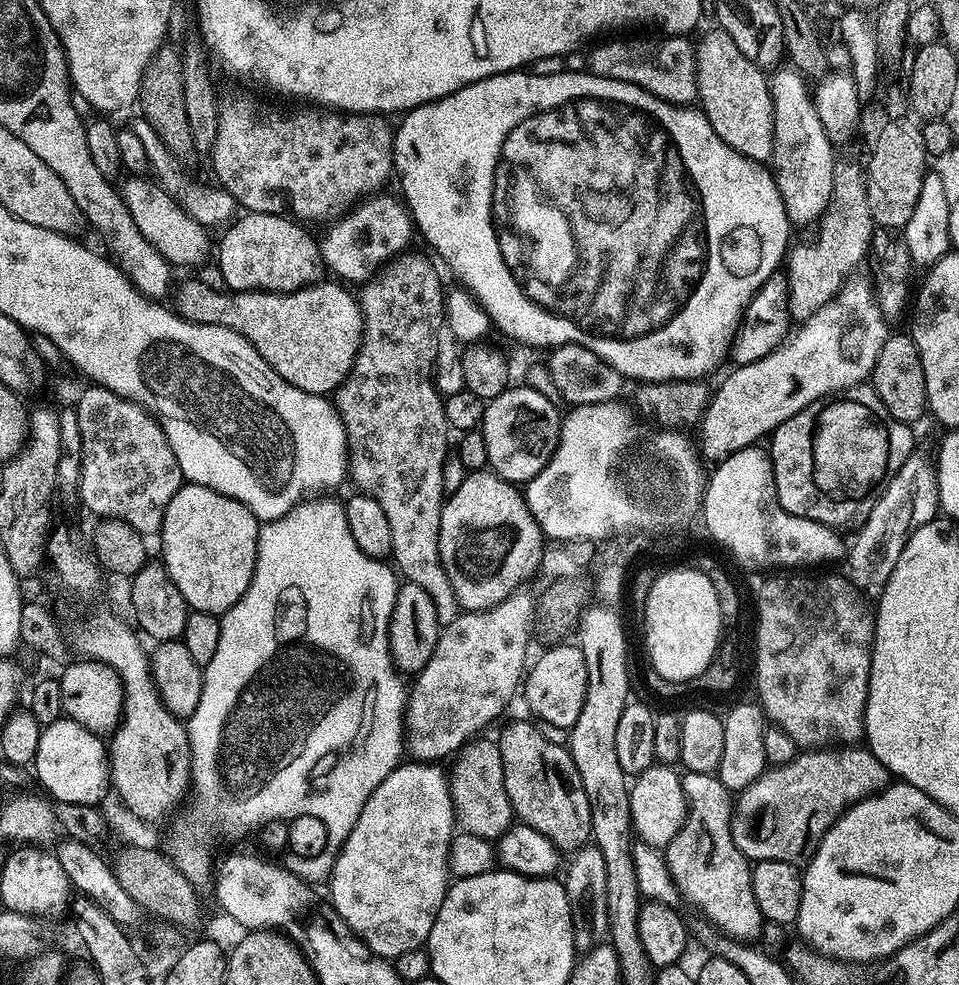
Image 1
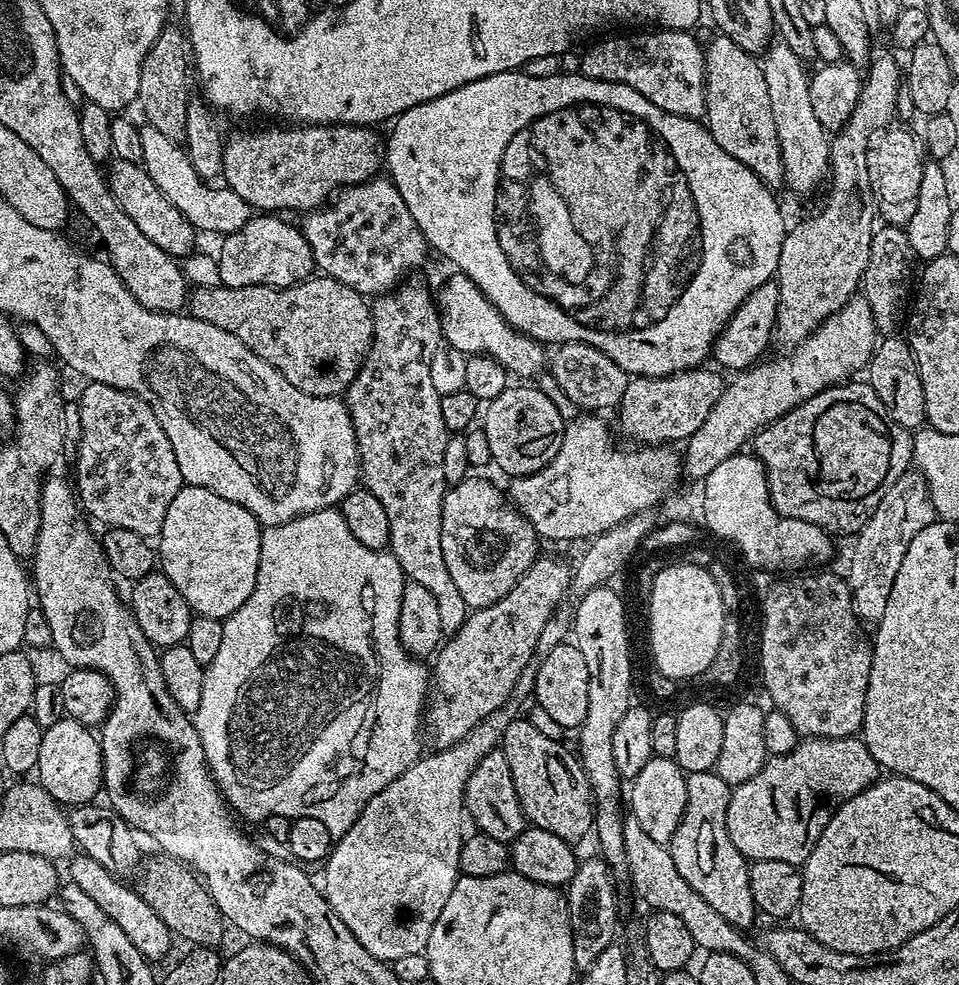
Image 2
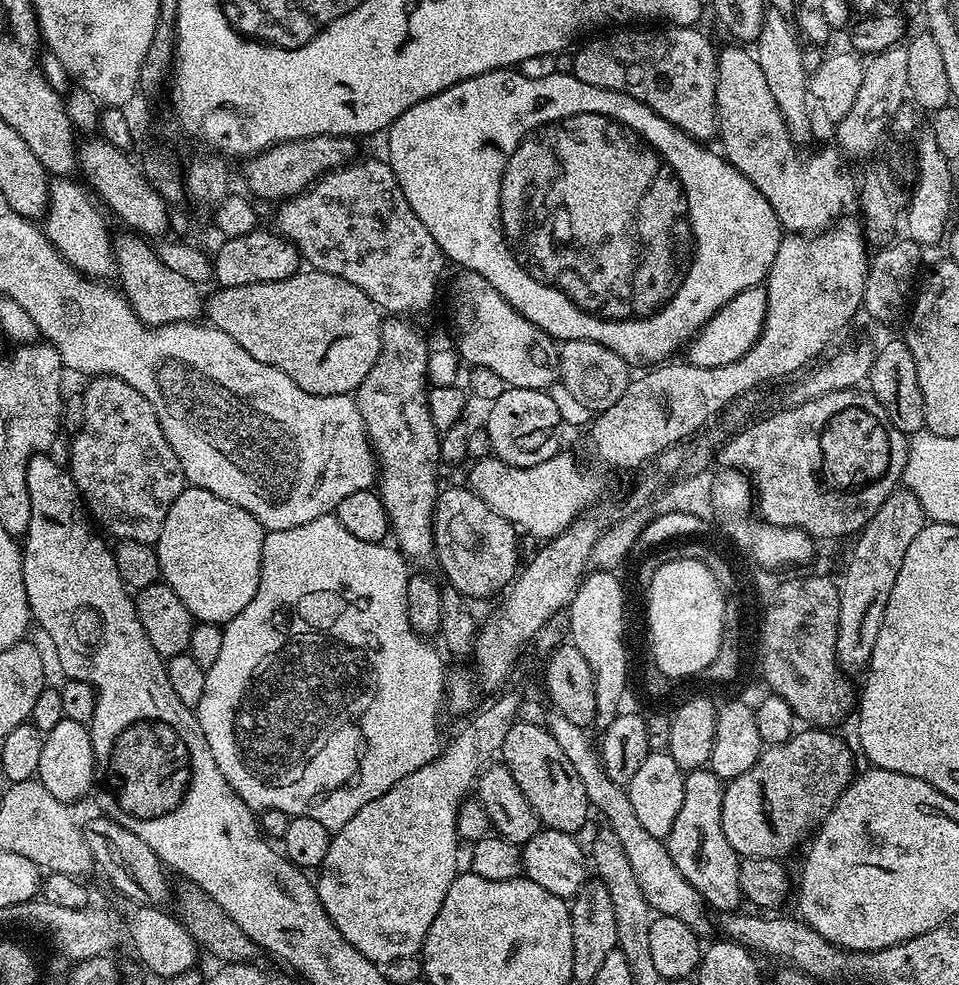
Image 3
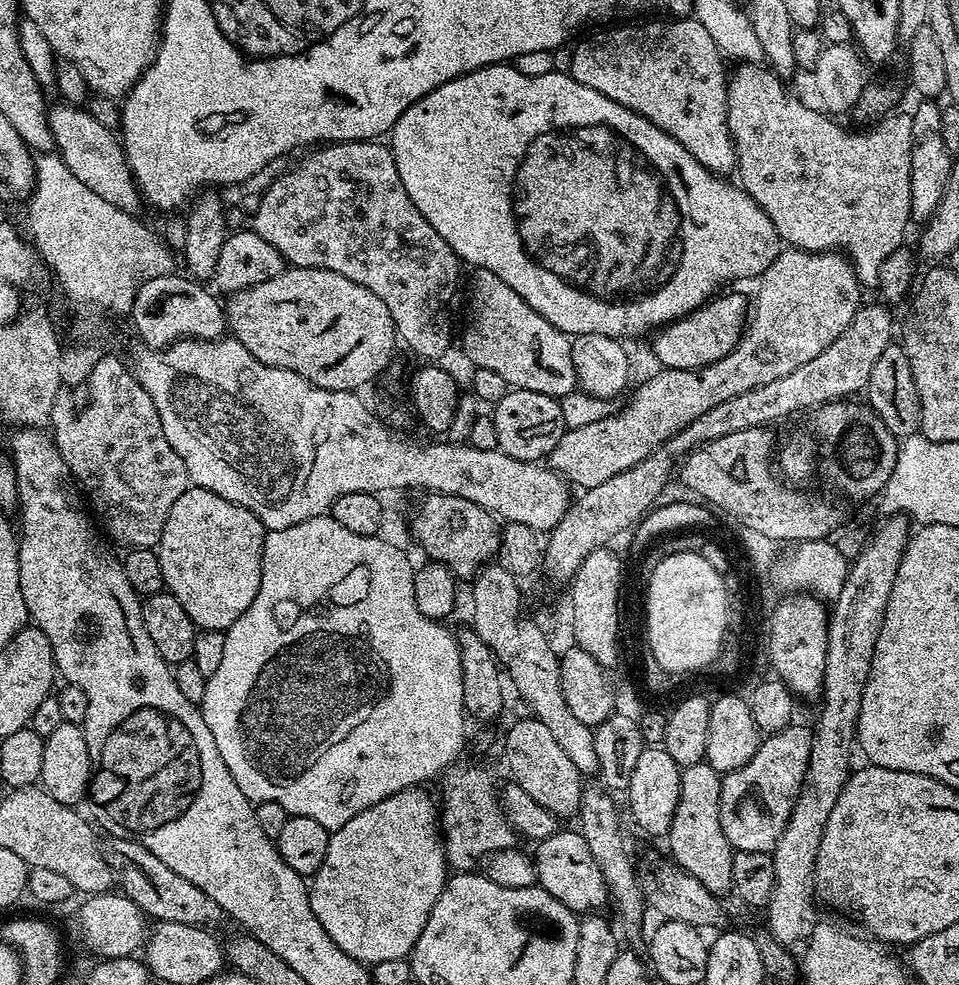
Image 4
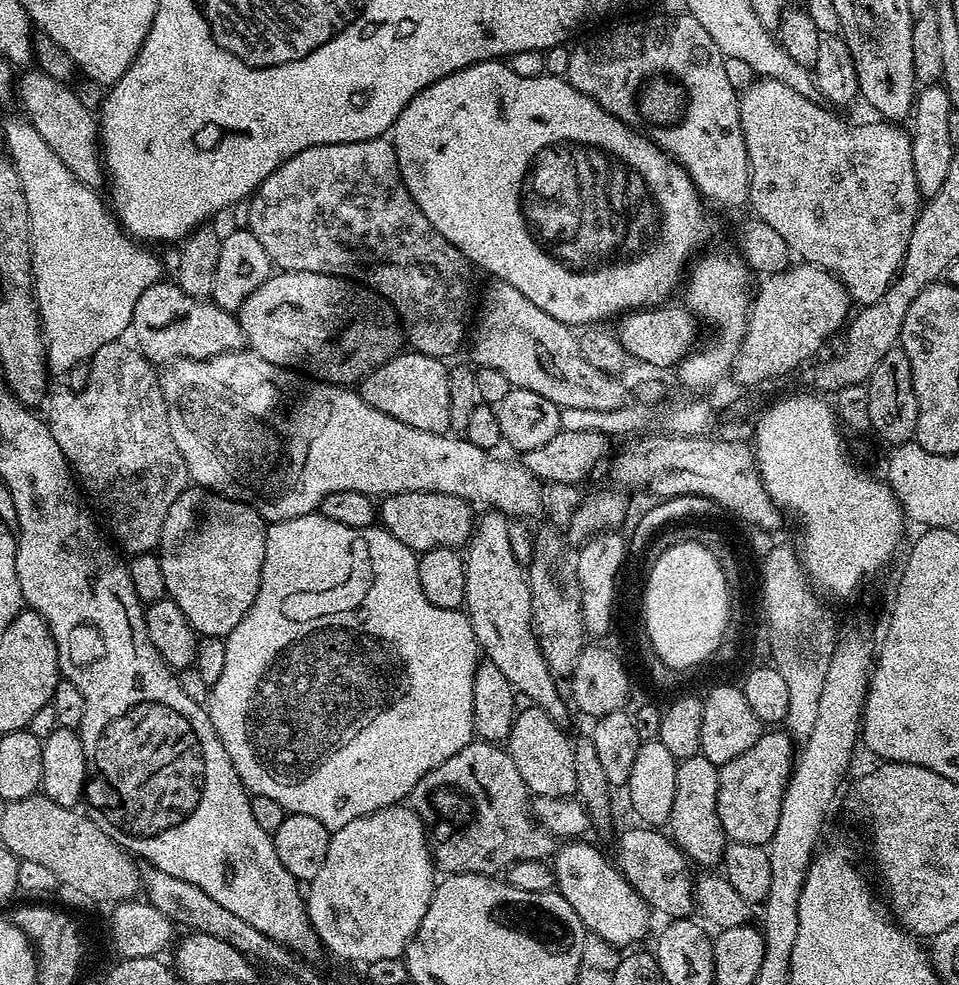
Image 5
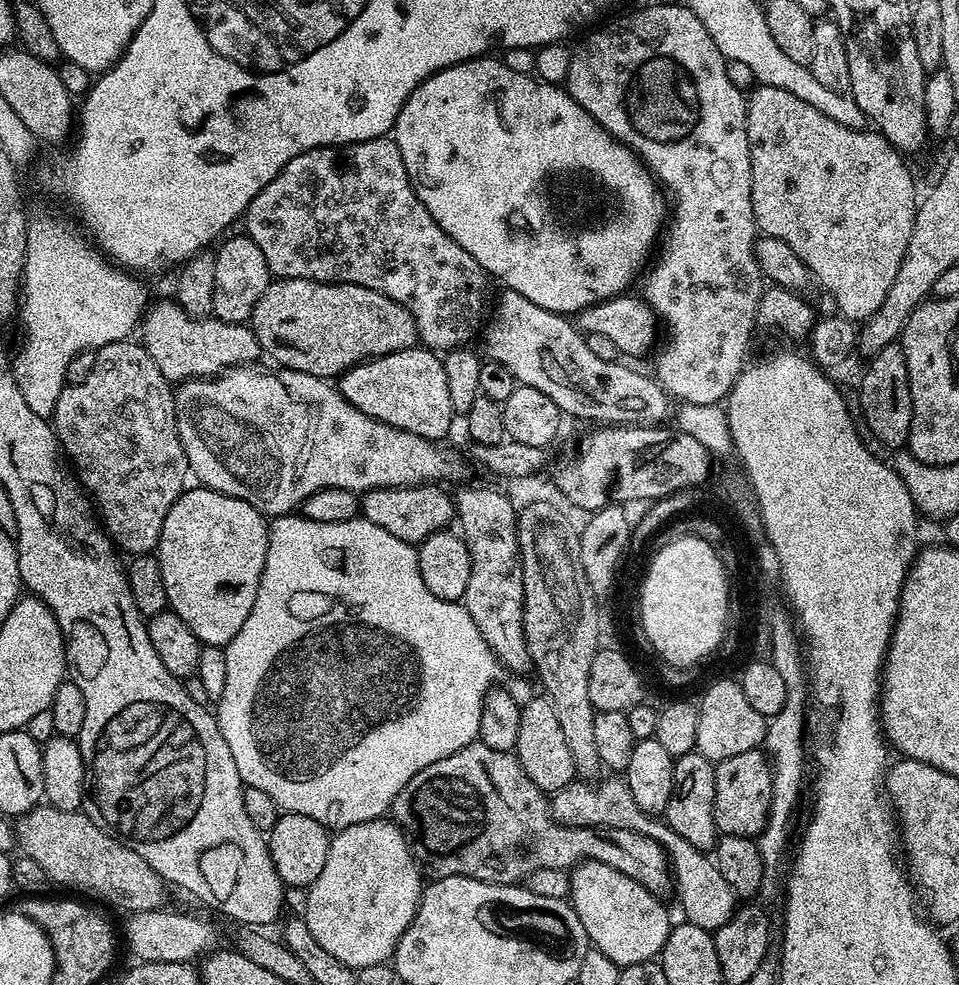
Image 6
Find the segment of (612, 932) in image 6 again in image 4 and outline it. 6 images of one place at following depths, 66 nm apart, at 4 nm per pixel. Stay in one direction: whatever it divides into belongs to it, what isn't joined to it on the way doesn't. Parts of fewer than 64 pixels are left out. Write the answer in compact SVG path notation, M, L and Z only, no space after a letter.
M557 830L550 838L539 841L535 848L536 884L558 898L562 906L577 914L588 914L609 903L608 887L602 878L602 870L598 862L594 862L594 854L590 854L590 846L586 846L586 838L580 831Z

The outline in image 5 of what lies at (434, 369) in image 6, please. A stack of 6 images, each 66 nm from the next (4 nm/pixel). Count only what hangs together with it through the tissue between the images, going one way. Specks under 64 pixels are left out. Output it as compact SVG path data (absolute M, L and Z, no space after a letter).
M404 350L359 381L358 391L367 404L374 406L374 410L387 412L398 418L398 422L414 426L414 430L447 433L450 429L450 386L449 369L444 366L444 360Z

